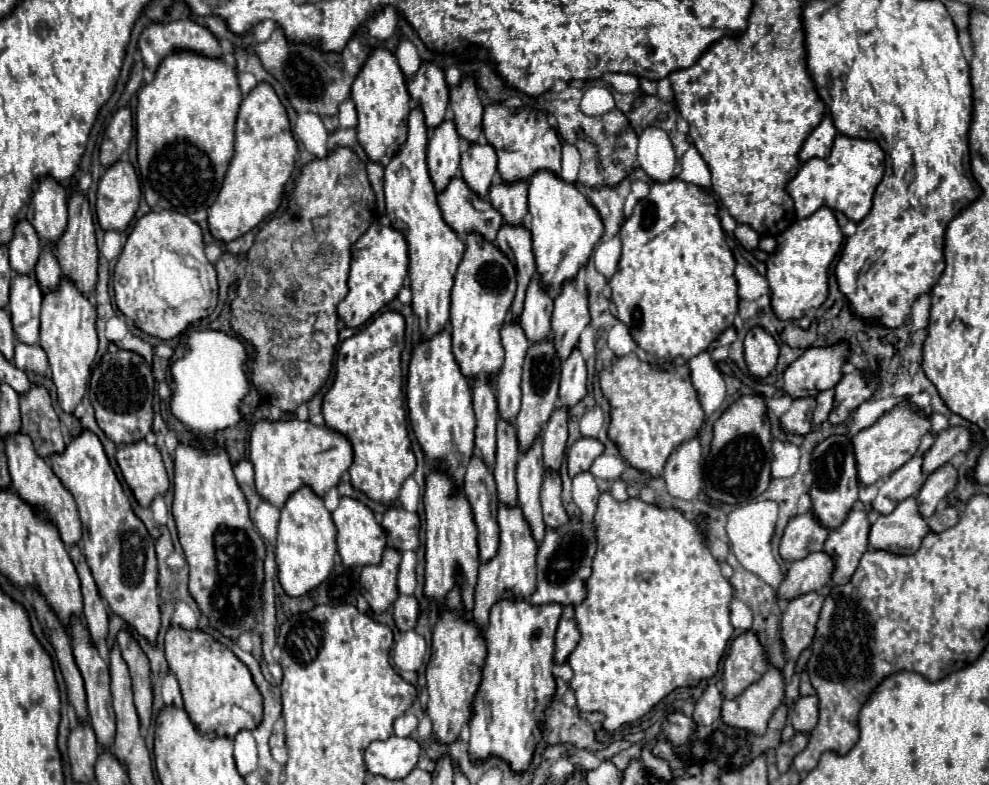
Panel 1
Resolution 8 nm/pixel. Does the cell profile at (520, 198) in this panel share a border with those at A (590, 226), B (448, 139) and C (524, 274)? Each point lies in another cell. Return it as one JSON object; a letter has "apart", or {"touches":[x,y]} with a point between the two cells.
{"A":{"touches":[527,200]},"B":"apart","C":{"touches":[514,225]}}

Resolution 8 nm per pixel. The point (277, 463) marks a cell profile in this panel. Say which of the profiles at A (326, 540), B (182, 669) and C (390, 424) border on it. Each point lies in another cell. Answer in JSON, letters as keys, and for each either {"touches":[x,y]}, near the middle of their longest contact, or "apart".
{"A":{"touches":[298,489]},"B":"apart","C":{"touches":[347,441]}}

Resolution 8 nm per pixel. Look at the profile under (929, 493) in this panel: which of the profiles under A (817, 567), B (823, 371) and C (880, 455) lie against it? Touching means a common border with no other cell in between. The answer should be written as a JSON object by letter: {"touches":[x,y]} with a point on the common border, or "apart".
{"A":"apart","B":"apart","C":"apart"}

